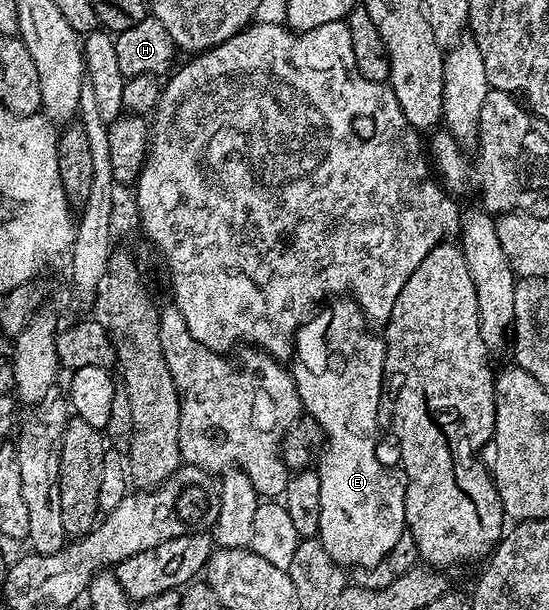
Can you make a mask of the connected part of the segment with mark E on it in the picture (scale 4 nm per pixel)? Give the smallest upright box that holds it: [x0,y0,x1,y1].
[290,299,407,569]

